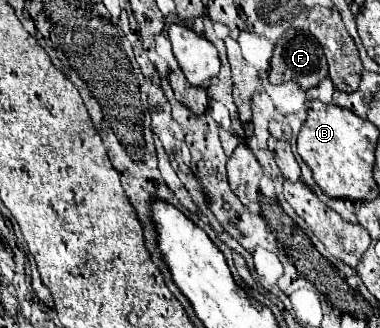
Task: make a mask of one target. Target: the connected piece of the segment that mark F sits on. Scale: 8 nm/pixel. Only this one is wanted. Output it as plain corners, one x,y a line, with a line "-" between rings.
296,31
276,43
274,57
270,61
270,83
278,85
294,79
302,89
310,89
326,75
328,65
322,47
308,31

